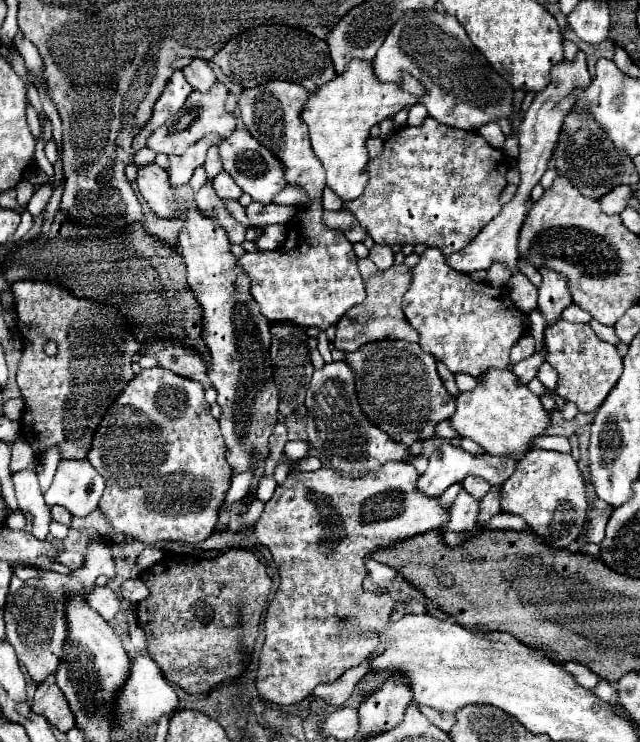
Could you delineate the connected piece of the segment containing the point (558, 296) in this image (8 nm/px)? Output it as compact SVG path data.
M539 269L539 273L543 275L543 285L539 287L539 313L543 315L543 319L547 321L547 325L555 323L561 315L561 311L571 305L571 295L567 289L567 281L549 269Z

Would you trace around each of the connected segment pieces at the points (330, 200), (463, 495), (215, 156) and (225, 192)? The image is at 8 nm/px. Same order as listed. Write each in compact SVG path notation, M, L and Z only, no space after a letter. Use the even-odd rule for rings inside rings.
M328 187L324 188L321 200L324 210L338 211L339 209L343 209L343 201L341 201L341 199Z
M461 489L455 503L451 505L451 521L441 527L445 543L455 547L463 541L467 533L473 533L475 531L473 523L477 519L477 513L479 513L479 501L473 495L469 495L465 489Z
M211 147L211 151L207 151L207 159L205 159L207 177L213 179L221 169L223 169L223 167L221 167L221 163L219 163L219 147Z
M221 171L213 179L213 187L221 199L239 199L243 195L243 191L239 191L239 185L231 179L231 175L227 175L227 171Z

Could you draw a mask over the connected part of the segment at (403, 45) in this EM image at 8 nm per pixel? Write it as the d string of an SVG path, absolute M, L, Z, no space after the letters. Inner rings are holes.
M409 11L405 17L393 25L389 31L385 43L379 47L377 57L373 59L373 71L375 77L383 83L395 81L401 83L403 75L413 75L419 83L423 83L425 93L419 97L419 103L423 103L431 117L439 119L439 123L445 123L449 127L473 131L481 125L495 121L497 117L509 117L513 111L513 89L511 85L493 71L487 59L473 47L469 41L465 29L459 25L459 21L451 15L439 15L437 11Z

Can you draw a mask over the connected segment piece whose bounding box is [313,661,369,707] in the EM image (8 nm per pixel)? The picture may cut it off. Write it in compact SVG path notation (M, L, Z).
M365 661L365 663L357 665L355 669L347 669L335 683L323 683L323 685L319 685L319 687L313 691L313 695L325 699L329 705L341 707L341 705L347 701L347 697L351 695L355 683L357 683L367 671L369 671L369 663Z

